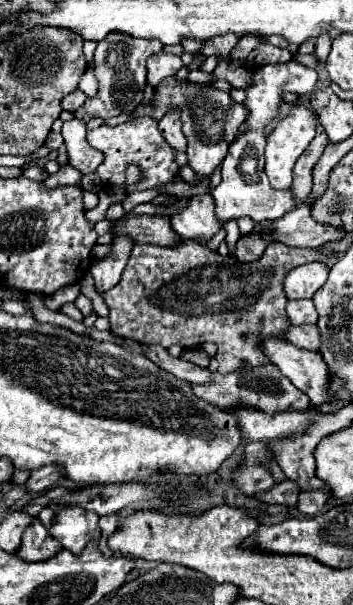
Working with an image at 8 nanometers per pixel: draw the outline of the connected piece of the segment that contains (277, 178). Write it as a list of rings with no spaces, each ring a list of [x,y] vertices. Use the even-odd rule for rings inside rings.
[[[294,106],[292,112],[268,136],[266,174],[272,188],[288,190],[292,186],[292,168],[314,138],[314,126],[316,114],[304,106]]]

